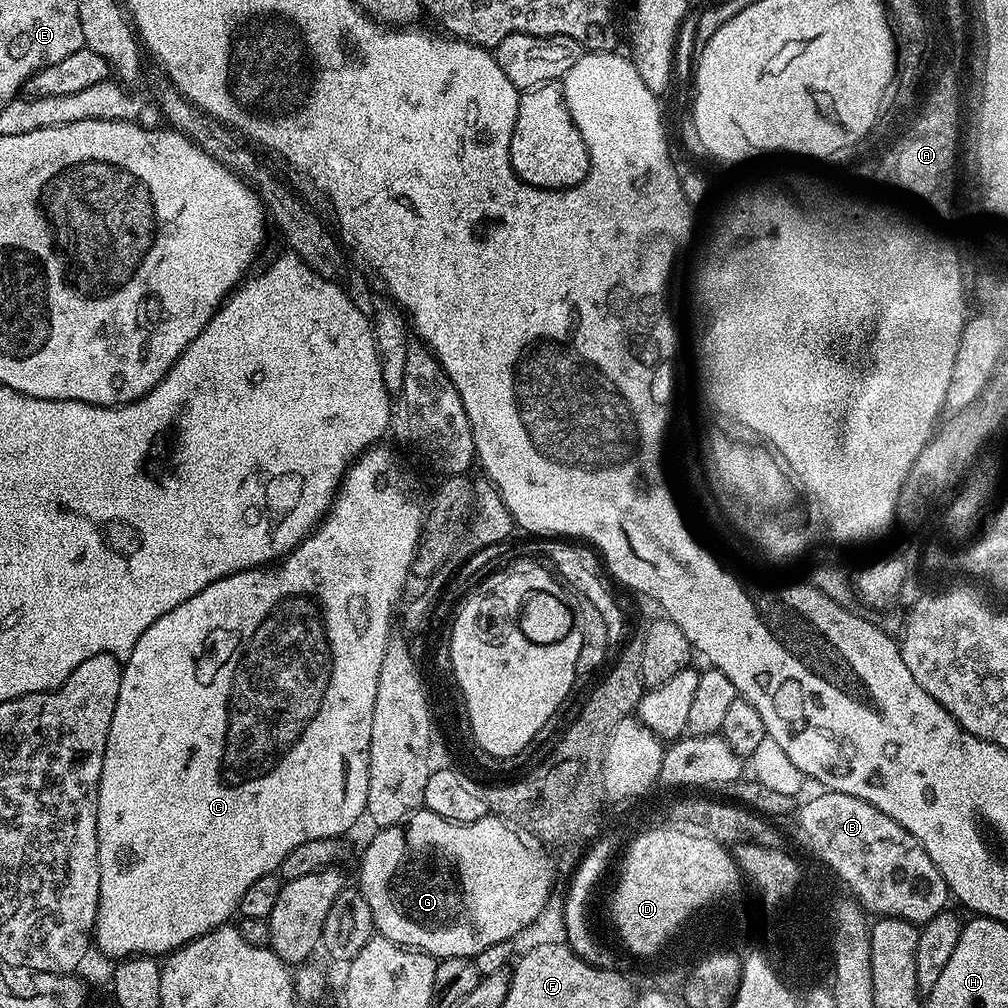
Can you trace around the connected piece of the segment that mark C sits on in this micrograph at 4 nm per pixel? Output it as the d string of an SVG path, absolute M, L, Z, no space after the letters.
M369 446L348 465L340 487L337 488L335 496L332 497L332 505L324 513L324 519L312 529L309 536L297 544L291 552L280 557L279 560L258 568L247 568L245 572L235 572L229 576L222 576L218 582L210 582L206 590L198 590L194 598L186 598L182 606L174 606L170 614L162 614L158 622L154 622L134 642L130 658L123 661L120 674L120 685L118 686L118 702L114 706L114 718L110 722L110 734L106 738L106 754L102 758L102 778L98 790L98 914L96 915L96 930L94 933L94 944L101 948L108 956L115 958L127 958L129 956L150 956L153 958L167 957L168 953L175 952L184 944L189 944L194 938L198 938L207 932L213 932L215 928L223 928L229 923L233 915L237 915L242 894L258 878L271 876L279 869L282 858L294 850L294 846L302 846L307 840L318 838L340 838L345 834L347 828L356 824L359 816L363 817L366 812L366 790L368 789L368 751L370 750L370 726L374 718L374 694L378 688L378 670L381 666L384 647L388 644L392 628L392 611L396 608L396 599L400 591L405 591L410 580L412 563L416 561L416 549L420 543L420 533L424 527L425 505L422 503L421 493L412 491L413 473L408 473L402 465L396 461L396 456L388 448L381 446Z

